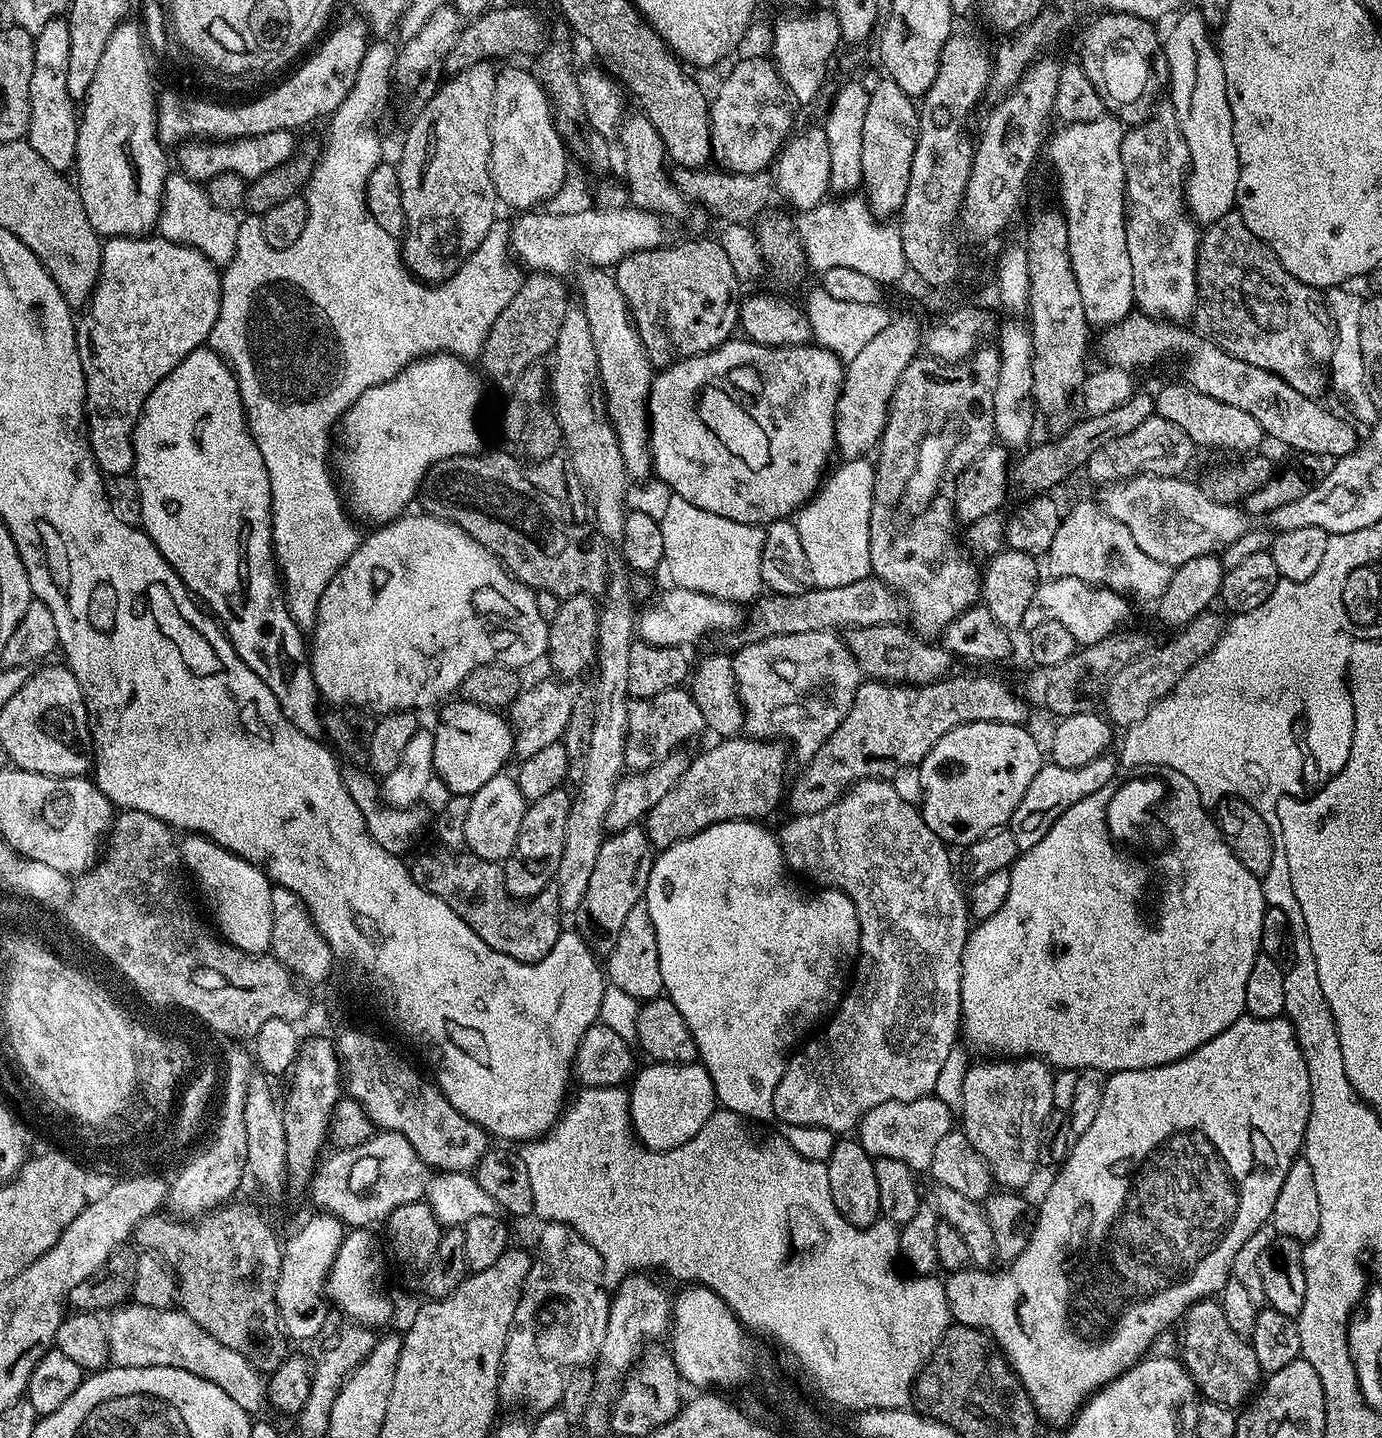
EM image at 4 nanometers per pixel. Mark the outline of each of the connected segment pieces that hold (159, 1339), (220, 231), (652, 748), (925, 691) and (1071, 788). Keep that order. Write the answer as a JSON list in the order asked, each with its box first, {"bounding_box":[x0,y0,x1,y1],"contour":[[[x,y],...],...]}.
[{"bounding_box":[106,1302,266,1414],"contour":[[[129,1302],[113,1311],[107,1317],[106,1327],[108,1333],[108,1355],[111,1363],[117,1368],[177,1368],[178,1370],[186,1370],[190,1374],[198,1374],[198,1378],[206,1378],[210,1382],[214,1382],[214,1386],[222,1386],[222,1390],[226,1390],[226,1394],[230,1394],[230,1398],[234,1398],[234,1402],[238,1402],[238,1406],[242,1406],[242,1410],[249,1414],[255,1414],[260,1407],[265,1407],[266,1404],[266,1380],[262,1375],[261,1369],[252,1361],[246,1359],[242,1354],[238,1354],[238,1350],[230,1350],[230,1346],[222,1346],[222,1342],[218,1342],[218,1338],[214,1338],[206,1330],[202,1330],[202,1326],[198,1326],[198,1322],[190,1319],[186,1313],[177,1310],[175,1307],[167,1308],[166,1310],[154,1310],[154,1306],[142,1306],[135,1302]]]},{"bounding_box":[159,174,241,266],"contour":[[[170,174],[160,195],[159,235],[175,244],[184,244],[198,250],[212,264],[226,266],[238,250],[238,226],[241,217],[236,212],[227,212],[210,202],[207,191],[197,181],[183,174]]]},{"bounding_box":[624,686,705,773],"contour":[[[681,686],[671,688],[648,700],[636,700],[628,709],[628,741],[624,751],[624,763],[633,773],[645,772],[655,764],[661,764],[667,756],[677,751],[679,744],[695,738],[705,731],[702,710],[694,702],[691,691]]]},{"bounding_box":[786,672,1030,817],"contour":[[[964,672],[961,676],[949,674],[942,680],[935,680],[932,684],[885,684],[882,680],[865,679],[861,683],[852,708],[846,718],[830,734],[830,738],[814,754],[814,758],[803,765],[800,777],[791,781],[786,792],[786,808],[792,811],[793,817],[818,814],[818,810],[826,810],[835,800],[839,800],[852,785],[860,780],[891,781],[894,774],[903,768],[915,768],[923,762],[926,754],[942,738],[942,734],[950,734],[963,724],[982,722],[998,722],[999,724],[1023,725],[1024,719],[1030,712],[1029,705],[1023,695],[1016,692],[1000,676],[991,676],[988,672]]]},{"bounding_box":[1010,754,1118,850],"contour":[[[1112,754],[1094,758],[1094,762],[1086,762],[1086,766],[1077,768],[1063,768],[1051,762],[1045,763],[1038,770],[1038,774],[1034,774],[1034,782],[1026,786],[1026,794],[1022,794],[1022,802],[1018,802],[1012,815],[1010,827],[1014,842],[1018,842],[1022,850],[1038,846],[1046,830],[1050,830],[1050,826],[1054,826],[1054,822],[1058,822],[1058,818],[1062,818],[1062,814],[1066,814],[1066,810],[1074,806],[1074,802],[1082,802],[1082,798],[1094,794],[1094,790],[1102,790],[1106,782],[1116,780],[1116,768],[1118,769],[1118,760]]]}]

